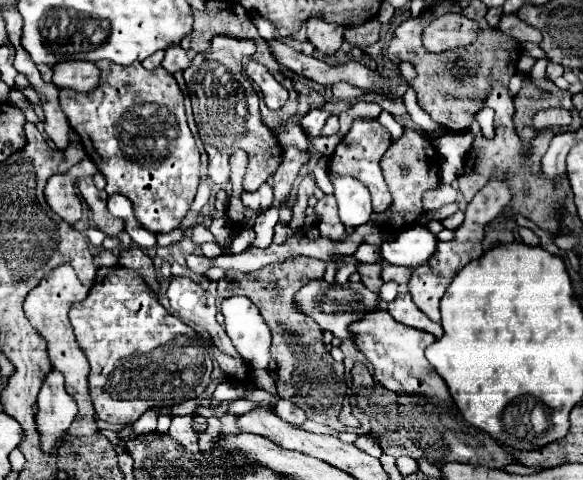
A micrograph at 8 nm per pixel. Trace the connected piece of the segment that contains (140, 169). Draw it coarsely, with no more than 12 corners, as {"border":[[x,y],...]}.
{"border":[[98,60],[60,108],[106,192],[172,232],[200,184],[162,66]]}

